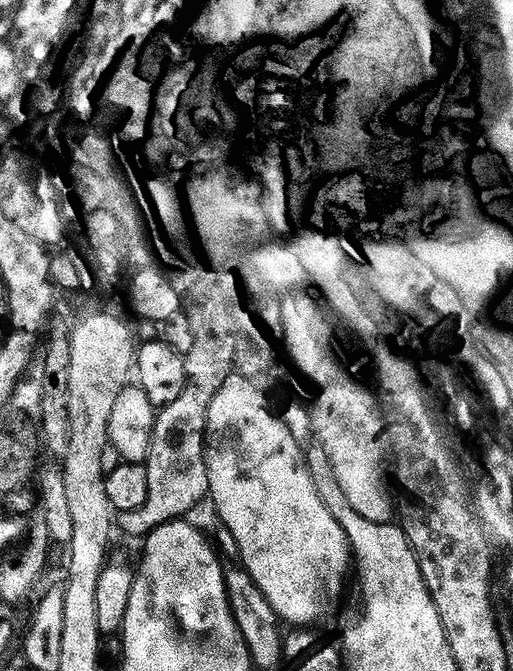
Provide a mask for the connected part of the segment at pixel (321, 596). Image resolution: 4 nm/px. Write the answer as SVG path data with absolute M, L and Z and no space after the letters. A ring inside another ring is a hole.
M233 374L226 378L226 382L218 390L218 394L215 394L209 408L207 429L207 462L209 468L210 496L212 500L216 499L216 512L220 515L220 519L218 519L219 523L228 527L230 534L234 536L234 541L237 543L237 550L239 552L239 559L241 561L244 560L242 568L252 576L258 590L269 600L270 606L273 607L279 619L284 622L289 620L292 626L316 626L312 624L318 623L335 606L336 599L344 592L344 579L350 576L350 569L354 564L352 547L348 545L348 539L342 530L342 526L338 526L334 514L330 514L326 502L320 497L318 486L308 469L308 462L304 457L304 451L300 448L300 444L294 438L294 434L290 434L290 430L285 426L279 415L273 409L271 412L268 407L270 407L268 397L258 391L245 376L239 374Z

